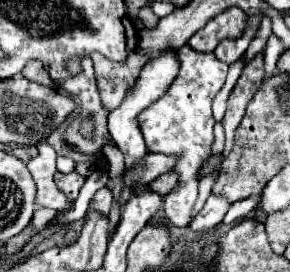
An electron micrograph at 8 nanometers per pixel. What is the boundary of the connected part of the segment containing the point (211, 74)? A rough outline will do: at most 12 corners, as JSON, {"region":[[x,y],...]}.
{"region":[[190,45],[138,115],[150,153],[176,157],[164,215],[186,227],[212,153],[228,65]]}

